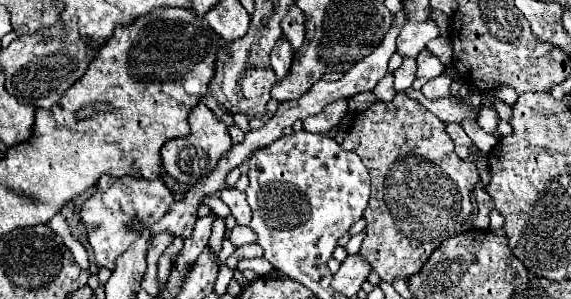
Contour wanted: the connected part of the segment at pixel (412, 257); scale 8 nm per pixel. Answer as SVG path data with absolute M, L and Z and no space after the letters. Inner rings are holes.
M397 92L391 102L375 102L369 110L359 112L347 130L341 148L355 152L371 176L371 200L363 214L367 220L367 236L359 256L371 264L383 282L417 274L433 250L439 248L443 240L455 236L461 230L461 224L471 216L471 194L479 182L475 164L463 164L457 158L455 144L445 132L445 124L405 92Z

